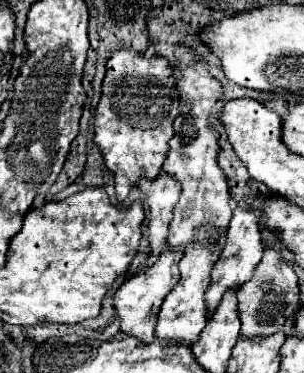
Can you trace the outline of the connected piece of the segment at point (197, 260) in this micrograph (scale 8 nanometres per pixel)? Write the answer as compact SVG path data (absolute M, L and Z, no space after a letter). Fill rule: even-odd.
M225 240L219 242L219 246L215 250L209 248L201 248L201 246L189 246L185 256L179 262L179 270L181 270L181 278L177 282L177 286L165 296L161 312L159 312L159 320L155 326L155 336L167 344L189 344L189 348L195 344L195 340L199 340L201 330L207 324L207 308L205 308L205 292L211 284L211 270L213 264L217 262L221 250L223 250Z

